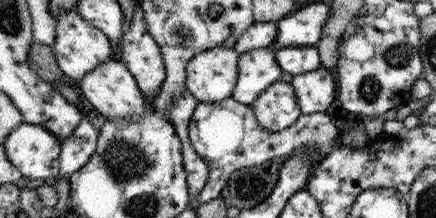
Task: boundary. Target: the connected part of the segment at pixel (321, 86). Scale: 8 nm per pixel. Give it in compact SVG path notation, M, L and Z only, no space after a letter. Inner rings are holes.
M324 66L315 71L294 75L291 83L304 115L325 112L335 99L334 78Z

